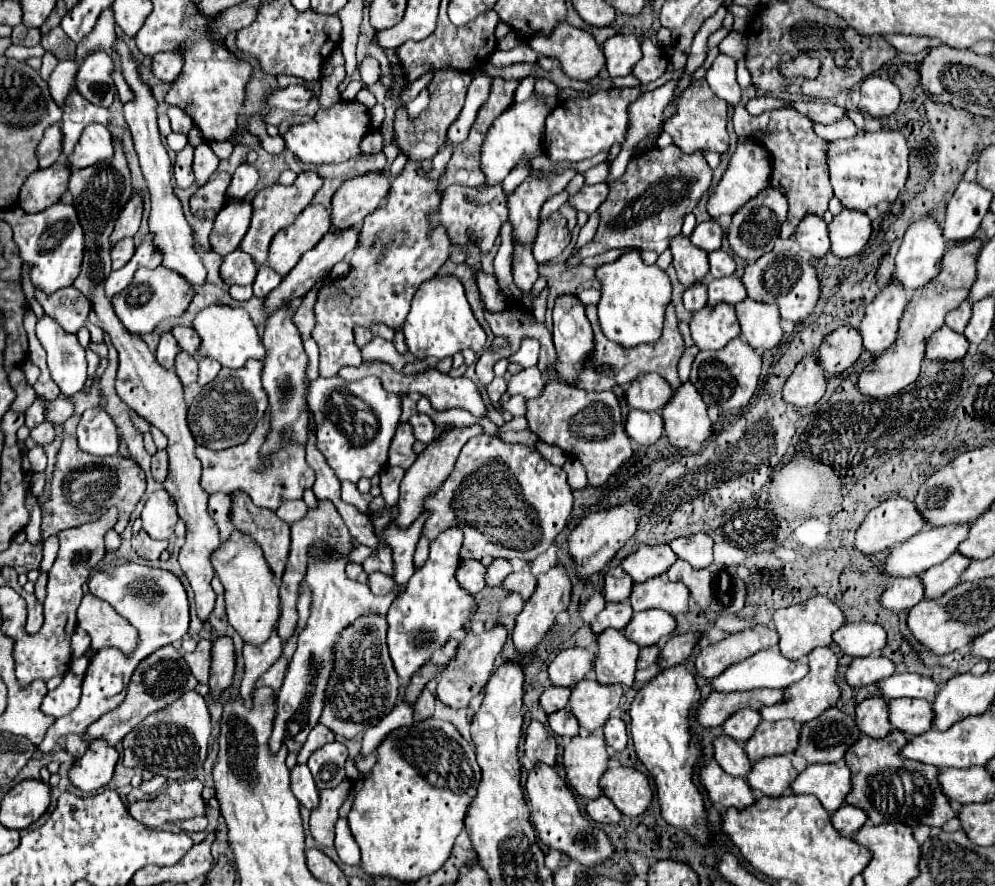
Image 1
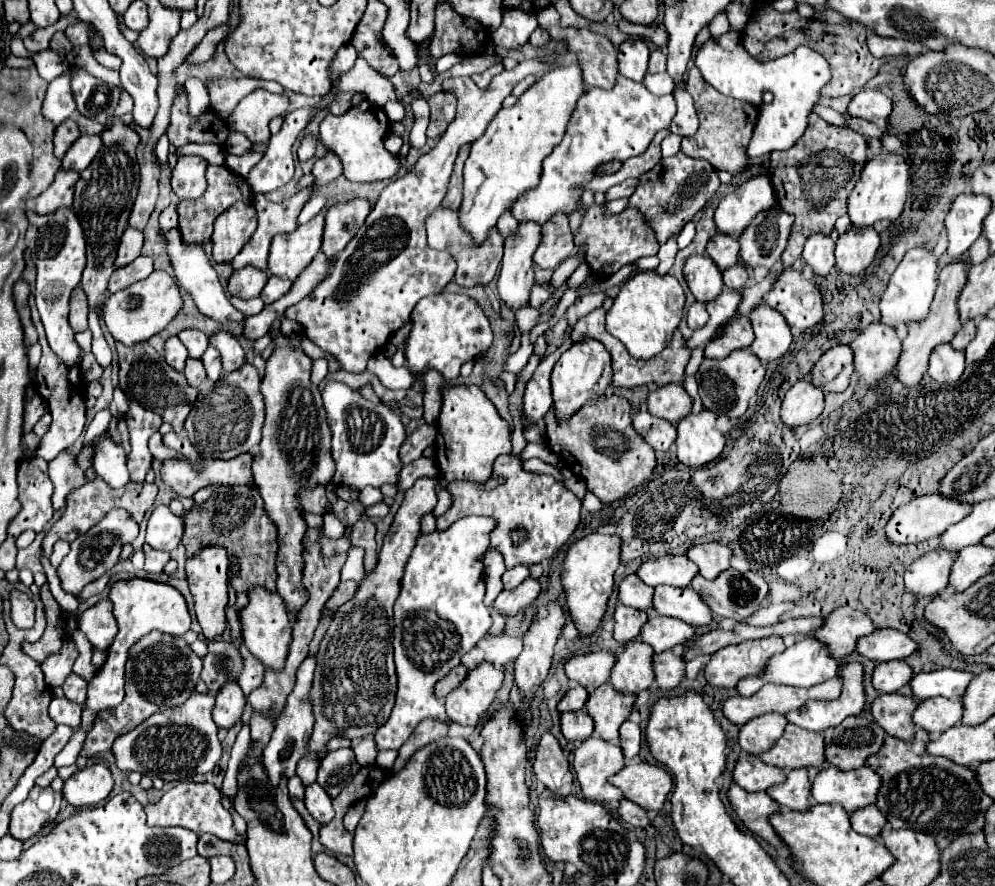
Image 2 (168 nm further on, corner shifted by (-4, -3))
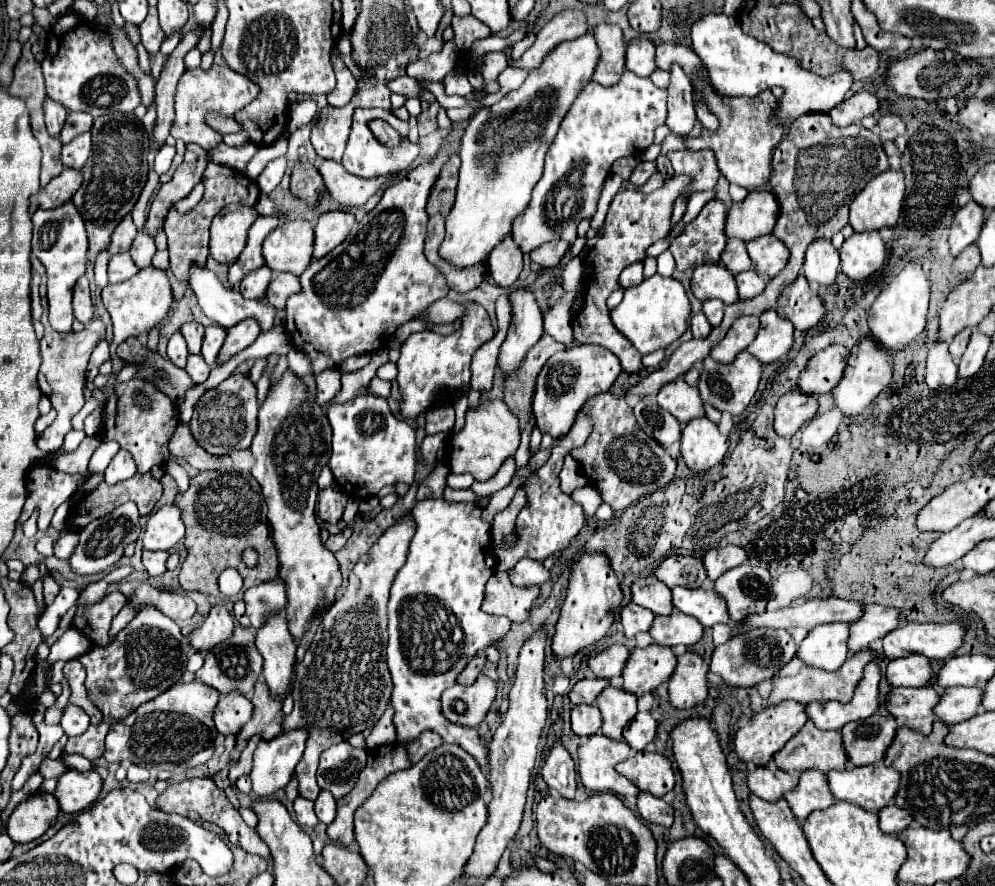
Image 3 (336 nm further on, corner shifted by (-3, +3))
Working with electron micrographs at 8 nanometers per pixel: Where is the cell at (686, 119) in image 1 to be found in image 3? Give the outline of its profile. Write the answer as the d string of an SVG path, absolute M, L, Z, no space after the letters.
M700 75L692 79L692 87L696 91L696 97L700 97L710 109L710 113L718 117L720 127L716 131L710 131L704 127L698 137L684 137L686 149L690 151L700 151L706 147L712 149L718 159L718 169L730 183L740 185L748 191L760 189L770 179L770 173L772 173L772 167L770 167L772 151L784 137L782 127L772 127L768 123L772 111L776 109L776 97L772 95L772 91L764 91L756 97L722 97L710 85L708 77L700 77Z

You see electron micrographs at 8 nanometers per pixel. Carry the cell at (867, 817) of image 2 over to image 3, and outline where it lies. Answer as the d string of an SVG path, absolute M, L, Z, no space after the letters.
M892 803L878 811L878 827L882 829L882 833L898 835L900 831L904 831L910 825L910 821L912 821L910 813L906 813L906 809L900 809Z

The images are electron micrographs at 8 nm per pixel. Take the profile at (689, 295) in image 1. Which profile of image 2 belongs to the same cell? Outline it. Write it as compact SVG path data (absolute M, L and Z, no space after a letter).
M693 303L687 311L687 325L695 331L695 329L701 329L705 323L707 323L709 315L707 315L707 309L705 309L705 303Z

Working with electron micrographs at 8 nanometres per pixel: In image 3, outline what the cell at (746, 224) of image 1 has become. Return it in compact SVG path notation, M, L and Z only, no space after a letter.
M768 233L766 237L756 237L754 241L746 243L750 259L756 267L756 273L774 277L778 275L788 263L788 249L778 237Z

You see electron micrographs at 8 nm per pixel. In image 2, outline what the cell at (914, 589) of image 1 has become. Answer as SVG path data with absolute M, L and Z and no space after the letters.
M931 549L915 559L905 571L905 587L915 595L937 595L941 593L951 575L955 553L949 549Z

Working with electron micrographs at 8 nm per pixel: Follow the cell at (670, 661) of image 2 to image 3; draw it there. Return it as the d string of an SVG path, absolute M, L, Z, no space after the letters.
M686 651L678 657L678 665L668 679L668 695L670 703L678 709L690 709L708 697L708 681L706 681L708 665L700 655Z

